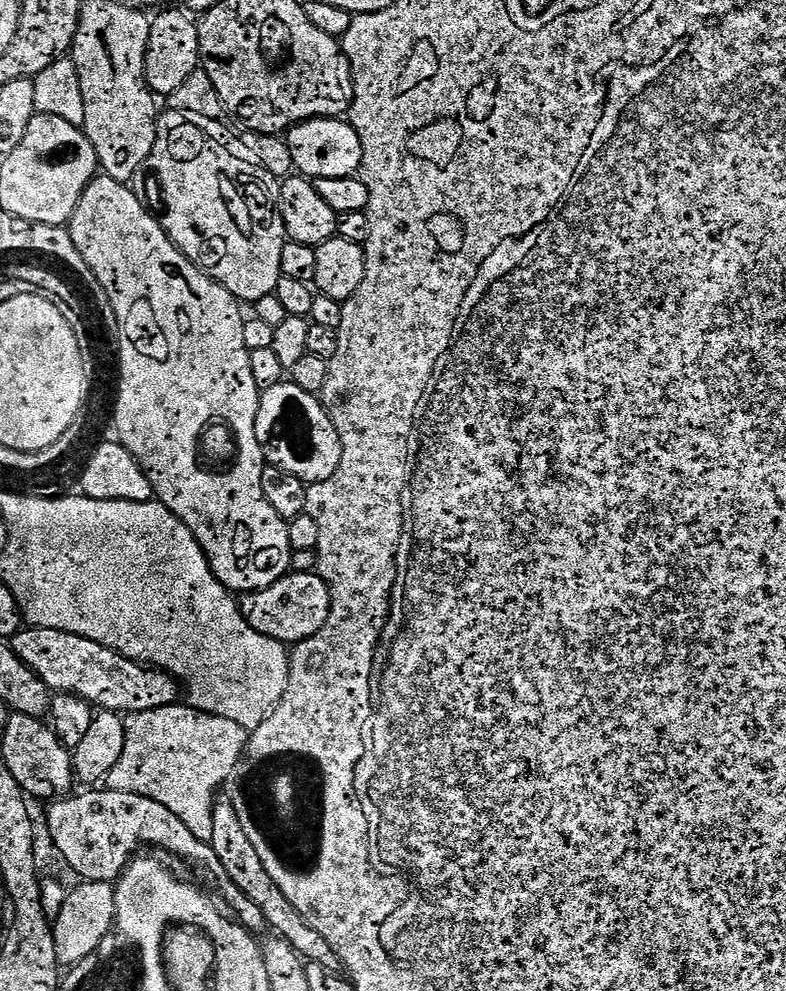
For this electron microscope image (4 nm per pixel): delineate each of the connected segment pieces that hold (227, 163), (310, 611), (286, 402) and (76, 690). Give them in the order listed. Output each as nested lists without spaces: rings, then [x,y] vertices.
[[[164,110],[159,113],[156,122],[156,141],[154,150],[150,154],[147,167],[152,168],[156,175],[156,180],[160,183],[160,192],[164,195],[164,208],[168,213],[162,216],[162,223],[168,237],[176,243],[176,248],[187,260],[191,260],[197,268],[200,268],[206,275],[211,276],[220,285],[236,297],[241,302],[255,302],[267,295],[275,293],[278,282],[280,281],[280,271],[282,270],[282,250],[286,243],[286,233],[284,231],[284,219],[280,213],[280,185],[281,181],[263,163],[251,164],[248,160],[243,160],[240,156],[235,156],[224,144],[219,144],[216,140],[211,140],[200,128],[201,125],[195,119],[186,118],[183,112],[173,112]]]
[[[315,571],[295,572],[274,582],[274,586],[263,588],[261,592],[247,593],[239,601],[240,612],[248,619],[251,628],[285,646],[295,646],[320,632],[332,609],[332,593],[327,582]]]
[[[285,382],[260,393],[256,419],[258,442],[264,446],[264,459],[273,468],[281,468],[311,486],[326,482],[342,462],[342,442],[338,430],[328,417],[320,396],[302,390],[302,386]]]
[[[28,626],[11,637],[10,643],[18,658],[22,658],[53,693],[69,692],[80,696],[105,712],[131,714],[158,710],[177,703],[182,696],[181,681],[169,672],[139,664],[78,634]]]

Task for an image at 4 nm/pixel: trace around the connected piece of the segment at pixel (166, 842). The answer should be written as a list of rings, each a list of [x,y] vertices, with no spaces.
[[[109,788],[88,790],[88,793],[53,801],[46,818],[51,838],[64,863],[84,882],[115,883],[123,875],[142,846],[161,846],[168,853],[192,864],[198,864],[212,879],[217,880],[226,900],[225,905],[248,931],[258,934],[267,929],[267,920],[253,900],[228,877],[211,843],[195,838],[190,828],[160,802]]]

